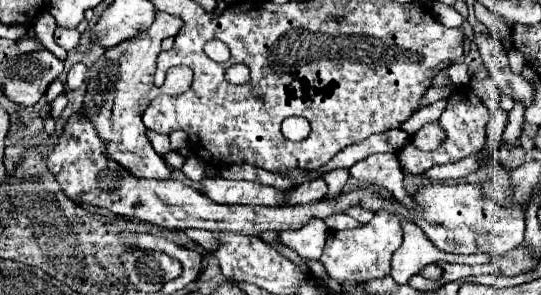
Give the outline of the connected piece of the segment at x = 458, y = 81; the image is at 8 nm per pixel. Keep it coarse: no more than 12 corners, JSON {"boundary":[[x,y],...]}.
{"boundary":[[453,64],[447,74],[455,86],[467,86],[471,74],[465,64]]}

